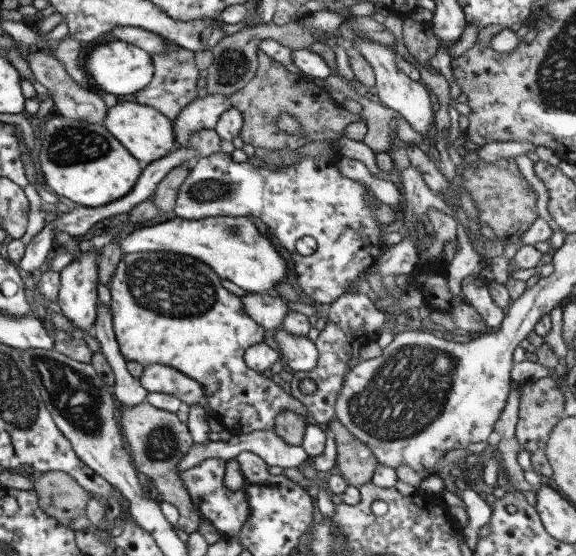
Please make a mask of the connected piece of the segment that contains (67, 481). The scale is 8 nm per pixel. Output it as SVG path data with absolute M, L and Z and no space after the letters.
M48 471L32 476L41 511L73 531L90 530L85 505L90 495L66 472Z

